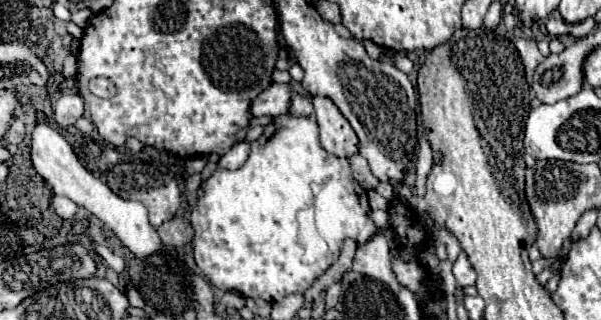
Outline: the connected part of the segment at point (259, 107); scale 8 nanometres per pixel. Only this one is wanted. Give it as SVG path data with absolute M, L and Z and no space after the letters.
M271 84L253 100L249 112L251 120L261 118L261 116L279 116L289 110L289 98L291 98L291 88L289 84Z

